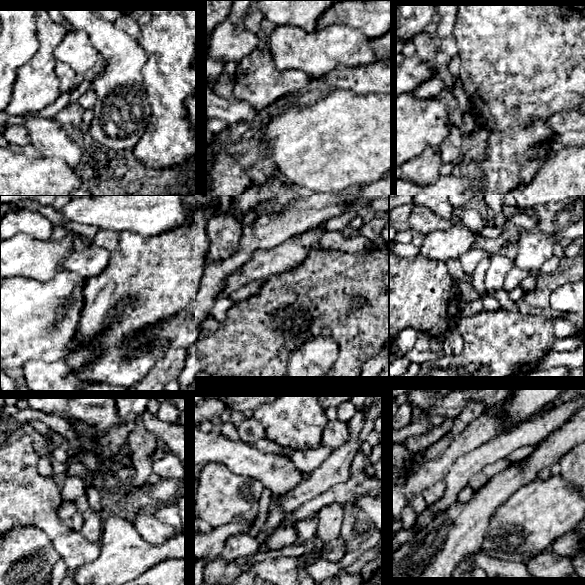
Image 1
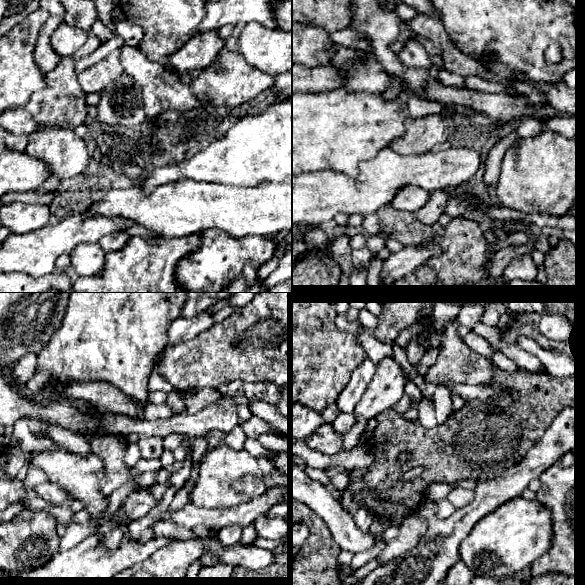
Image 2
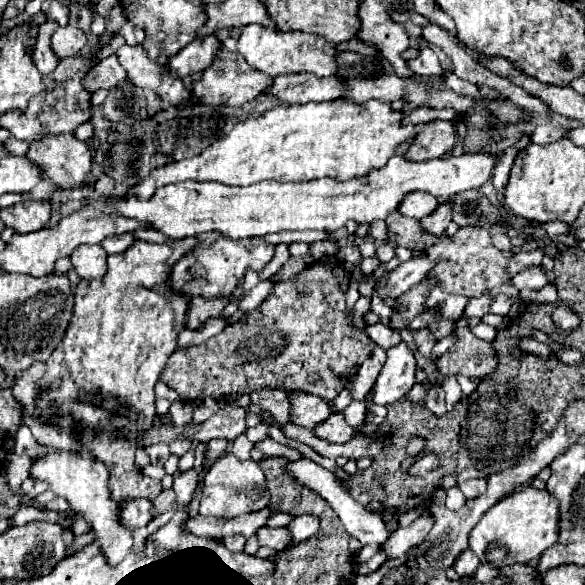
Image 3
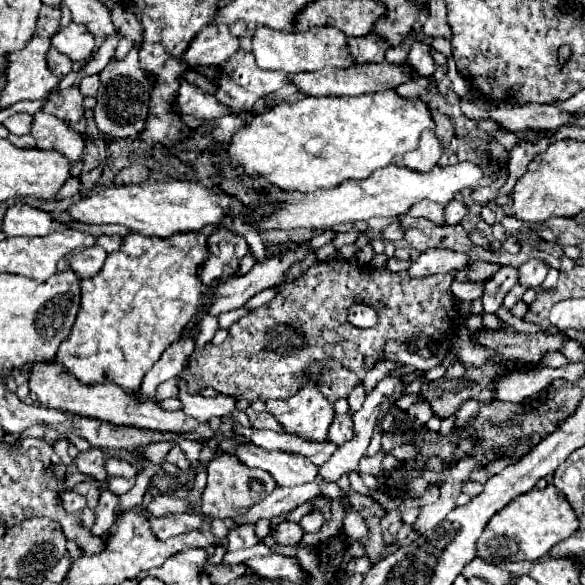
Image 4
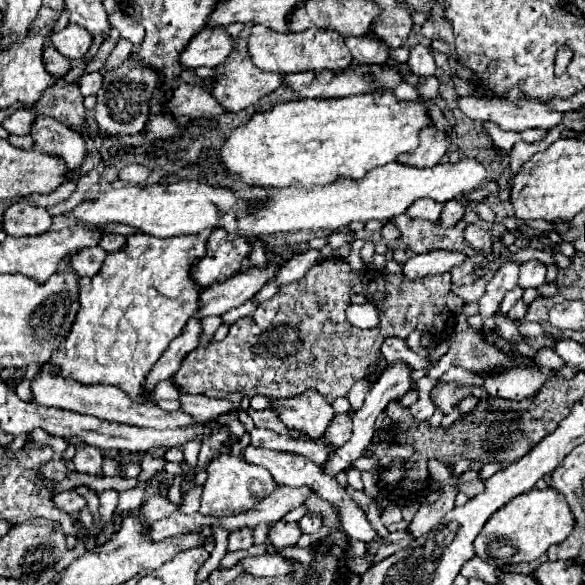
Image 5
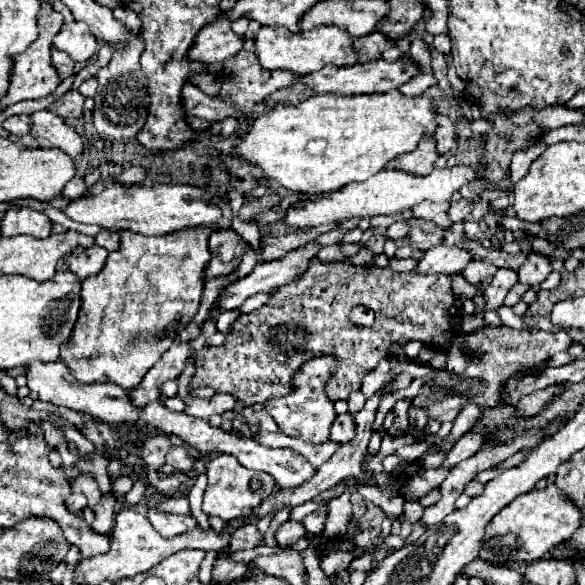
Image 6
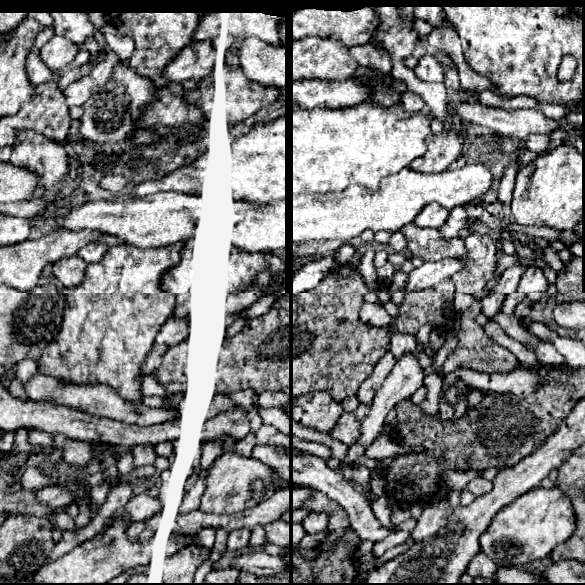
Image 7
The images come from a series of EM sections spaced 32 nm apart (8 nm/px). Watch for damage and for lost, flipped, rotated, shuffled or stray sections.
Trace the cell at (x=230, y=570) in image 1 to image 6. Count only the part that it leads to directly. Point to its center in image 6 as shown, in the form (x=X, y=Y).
(x=226, y=570)

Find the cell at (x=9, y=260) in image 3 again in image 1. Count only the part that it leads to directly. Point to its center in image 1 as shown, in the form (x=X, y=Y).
(x=22, y=256)

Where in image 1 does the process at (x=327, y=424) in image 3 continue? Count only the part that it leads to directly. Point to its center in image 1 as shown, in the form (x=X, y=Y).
(x=336, y=433)

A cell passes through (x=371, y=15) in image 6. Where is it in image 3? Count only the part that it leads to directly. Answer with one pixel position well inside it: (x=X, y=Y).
(x=331, y=15)

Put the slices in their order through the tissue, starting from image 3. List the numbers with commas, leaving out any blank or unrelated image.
3, 2, 7, 5, 4, 6, 1

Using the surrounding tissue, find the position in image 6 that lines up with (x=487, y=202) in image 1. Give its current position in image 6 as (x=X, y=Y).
(x=490, y=216)

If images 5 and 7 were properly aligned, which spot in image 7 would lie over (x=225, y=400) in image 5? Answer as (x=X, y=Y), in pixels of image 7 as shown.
(x=233, y=399)

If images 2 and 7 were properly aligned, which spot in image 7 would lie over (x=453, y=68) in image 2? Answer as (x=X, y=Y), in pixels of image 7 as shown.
(x=469, y=84)

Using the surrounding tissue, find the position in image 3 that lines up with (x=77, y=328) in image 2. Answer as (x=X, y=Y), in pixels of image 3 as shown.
(x=83, y=336)

